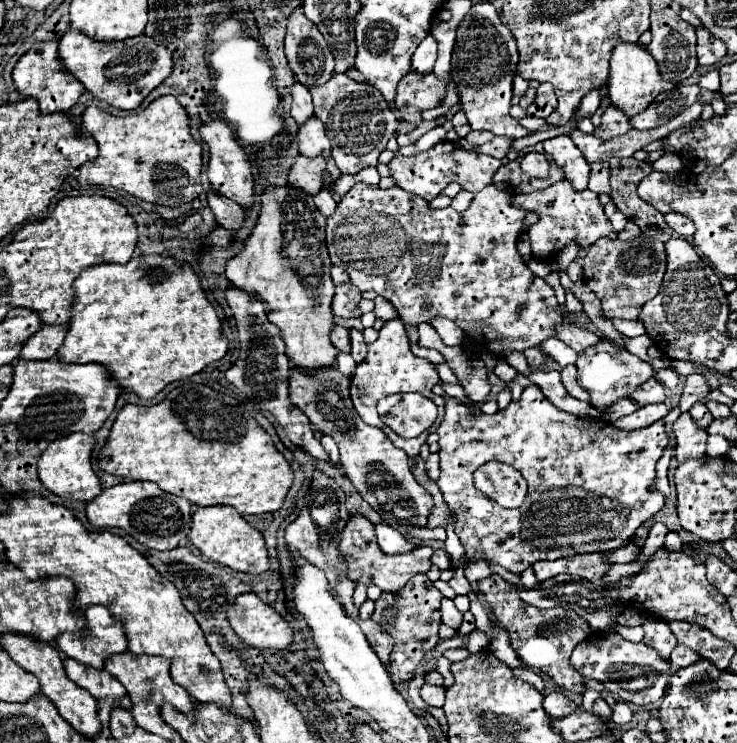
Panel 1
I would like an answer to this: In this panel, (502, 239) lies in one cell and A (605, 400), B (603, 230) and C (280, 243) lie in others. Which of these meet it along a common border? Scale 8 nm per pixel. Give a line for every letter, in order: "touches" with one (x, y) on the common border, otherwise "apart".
A: touches (589, 346)
B: touches (516, 206)
C: touches (326, 244)

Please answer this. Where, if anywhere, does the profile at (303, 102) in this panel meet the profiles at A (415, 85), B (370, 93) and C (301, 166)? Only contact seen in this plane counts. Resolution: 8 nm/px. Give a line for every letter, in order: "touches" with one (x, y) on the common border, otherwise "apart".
A: apart
B: touches (312, 101)
C: apart

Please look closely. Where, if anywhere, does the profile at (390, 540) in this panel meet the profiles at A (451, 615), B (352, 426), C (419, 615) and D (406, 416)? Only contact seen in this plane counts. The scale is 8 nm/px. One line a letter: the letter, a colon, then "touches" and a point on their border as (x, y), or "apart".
A: apart
B: touches (392, 526)
C: apart
D: apart

